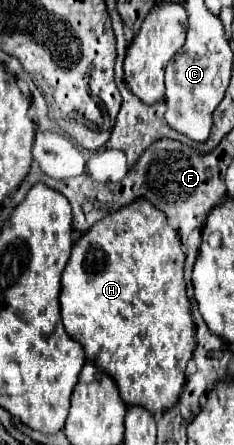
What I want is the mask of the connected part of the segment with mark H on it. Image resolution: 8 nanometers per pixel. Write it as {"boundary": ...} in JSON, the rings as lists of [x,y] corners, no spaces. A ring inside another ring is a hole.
{"boundary":[[[138,198],[136,202],[108,214],[106,218],[102,218],[100,222],[96,222],[72,248],[72,258],[68,260],[68,266],[61,276],[61,291],[59,296],[61,319],[66,328],[66,334],[70,338],[74,338],[76,342],[82,344],[86,358],[98,366],[102,372],[106,372],[118,386],[120,398],[124,400],[124,404],[128,406],[142,406],[148,412],[156,414],[156,412],[166,412],[170,406],[174,406],[178,402],[178,396],[182,392],[182,386],[186,382],[186,366],[192,358],[192,352],[196,348],[196,338],[194,338],[194,320],[190,314],[190,302],[186,296],[186,282],[184,282],[184,250],[182,250],[182,242],[178,232],[168,224],[164,212],[156,210],[146,198]]]}

